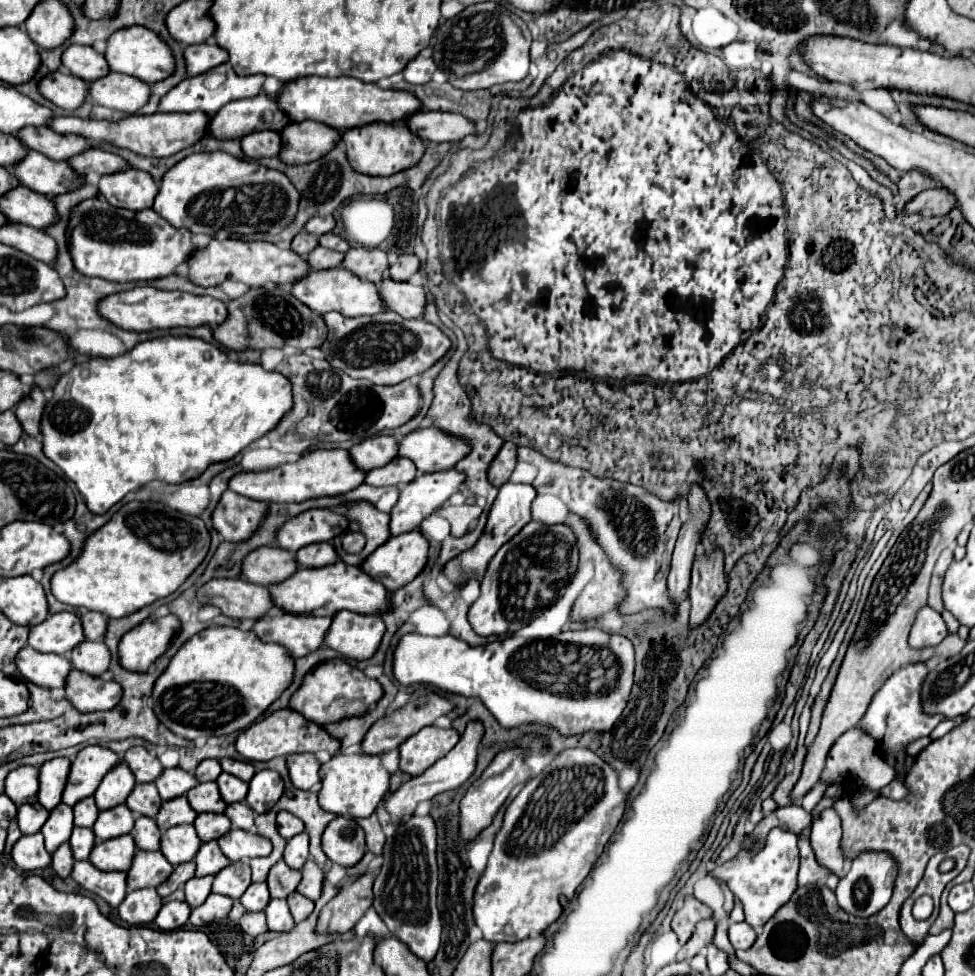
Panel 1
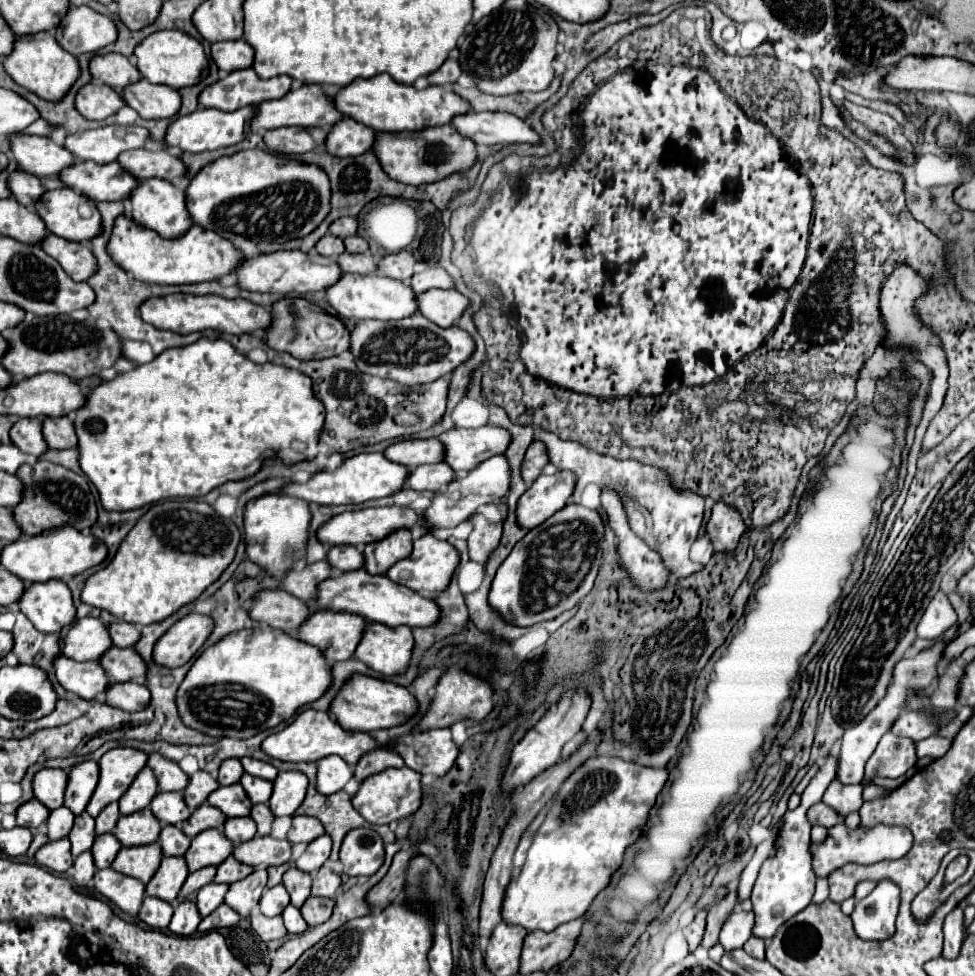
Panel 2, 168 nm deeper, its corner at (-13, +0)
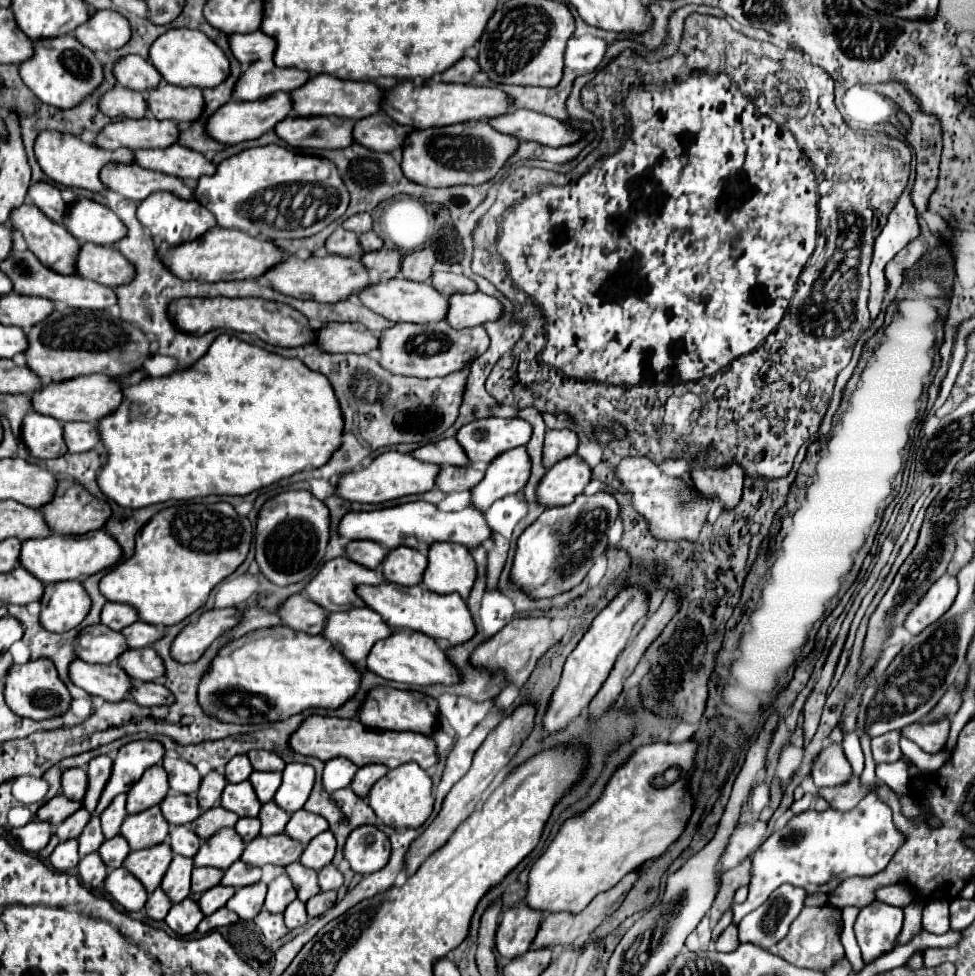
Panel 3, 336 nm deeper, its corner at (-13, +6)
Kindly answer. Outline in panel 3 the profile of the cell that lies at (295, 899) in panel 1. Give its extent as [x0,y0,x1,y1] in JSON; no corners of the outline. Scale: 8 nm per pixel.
[306,892,336,918]

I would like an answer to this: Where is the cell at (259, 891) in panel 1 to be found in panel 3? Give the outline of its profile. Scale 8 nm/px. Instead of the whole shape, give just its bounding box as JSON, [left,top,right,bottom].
[264,874,296,912]

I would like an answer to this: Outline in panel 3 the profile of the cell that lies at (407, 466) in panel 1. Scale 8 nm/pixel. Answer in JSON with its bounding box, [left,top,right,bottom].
[438,466,484,492]

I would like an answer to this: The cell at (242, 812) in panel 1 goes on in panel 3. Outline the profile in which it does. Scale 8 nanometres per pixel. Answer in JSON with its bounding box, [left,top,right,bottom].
[260,802,292,836]

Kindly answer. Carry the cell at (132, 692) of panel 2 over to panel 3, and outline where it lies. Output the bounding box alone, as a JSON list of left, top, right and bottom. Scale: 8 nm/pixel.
[130,682,174,706]

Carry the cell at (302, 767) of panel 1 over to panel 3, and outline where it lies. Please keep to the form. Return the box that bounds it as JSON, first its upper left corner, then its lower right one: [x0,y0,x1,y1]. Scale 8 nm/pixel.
[324,758,358,792]

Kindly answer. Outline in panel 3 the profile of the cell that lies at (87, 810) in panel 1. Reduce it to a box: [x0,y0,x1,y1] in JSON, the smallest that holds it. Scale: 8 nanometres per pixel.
[100,794,128,838]

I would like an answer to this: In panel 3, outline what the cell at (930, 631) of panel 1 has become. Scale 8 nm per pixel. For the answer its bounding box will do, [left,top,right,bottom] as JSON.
[904,574,958,634]

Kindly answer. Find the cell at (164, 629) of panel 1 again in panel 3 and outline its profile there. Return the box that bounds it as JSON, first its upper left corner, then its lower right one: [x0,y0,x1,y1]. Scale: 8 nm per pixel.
[172,608,242,664]

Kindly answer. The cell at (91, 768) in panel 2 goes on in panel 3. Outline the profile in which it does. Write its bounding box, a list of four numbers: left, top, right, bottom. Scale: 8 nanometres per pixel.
[86,756,112,812]

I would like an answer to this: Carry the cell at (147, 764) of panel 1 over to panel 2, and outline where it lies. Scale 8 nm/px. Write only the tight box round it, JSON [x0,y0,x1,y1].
[148,754,188,792]

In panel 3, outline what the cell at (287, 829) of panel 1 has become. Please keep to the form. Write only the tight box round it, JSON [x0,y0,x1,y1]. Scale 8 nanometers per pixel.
[286,810,328,846]

